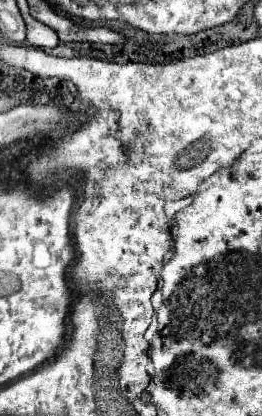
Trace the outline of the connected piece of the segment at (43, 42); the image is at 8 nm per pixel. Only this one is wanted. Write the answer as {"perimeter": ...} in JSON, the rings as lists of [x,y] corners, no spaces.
{"perimeter":[[[30,16],[30,20],[26,22],[26,36],[28,36],[28,44],[34,48],[42,48],[42,50],[52,50],[54,46],[58,46],[58,34],[48,28],[46,24],[38,22],[36,18]]]}

